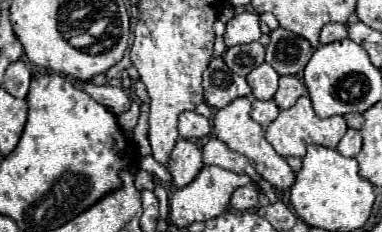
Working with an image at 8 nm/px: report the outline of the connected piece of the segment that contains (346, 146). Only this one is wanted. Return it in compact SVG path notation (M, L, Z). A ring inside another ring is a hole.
M350 128L350 130L342 136L342 140L338 142L338 148L336 148L336 150L338 150L342 156L358 156L360 148L362 148L362 132Z

